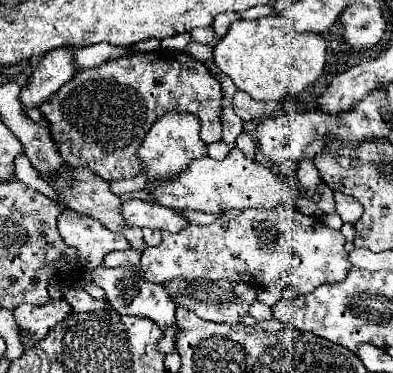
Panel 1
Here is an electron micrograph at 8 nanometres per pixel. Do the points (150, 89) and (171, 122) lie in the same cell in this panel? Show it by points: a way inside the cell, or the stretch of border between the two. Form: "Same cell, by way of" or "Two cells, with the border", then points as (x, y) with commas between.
Two cells, with the border (140, 147), (152, 125), (162, 115), (171, 112), (186, 112), (197, 115), (201, 121), (200, 137), (202, 141), (206, 142)

